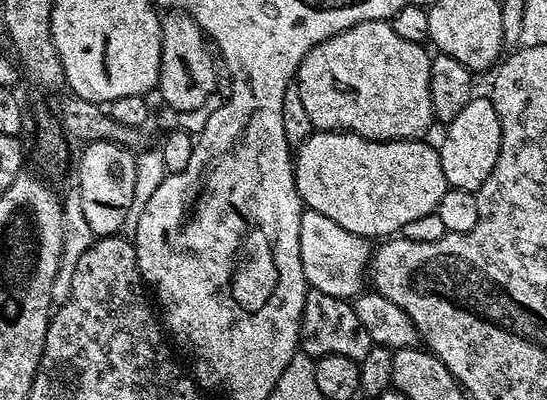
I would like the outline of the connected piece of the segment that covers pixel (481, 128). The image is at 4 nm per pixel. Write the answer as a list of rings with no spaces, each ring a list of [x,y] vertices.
[[[474,96],[459,111],[459,116],[451,120],[445,127],[445,139],[439,142],[443,176],[450,187],[463,188],[476,192],[491,176],[491,168],[495,168],[495,160],[499,160],[501,147],[501,129],[499,128],[499,112],[495,112],[492,97]]]

